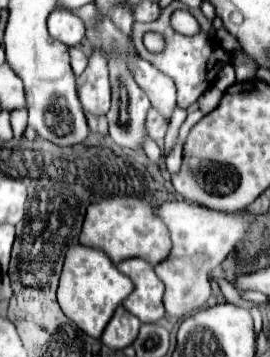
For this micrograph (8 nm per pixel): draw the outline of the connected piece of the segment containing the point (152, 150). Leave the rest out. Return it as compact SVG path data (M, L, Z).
M147 139L144 142L143 148L148 158L152 159L152 162L159 167L163 158L163 152L159 146L151 139Z

